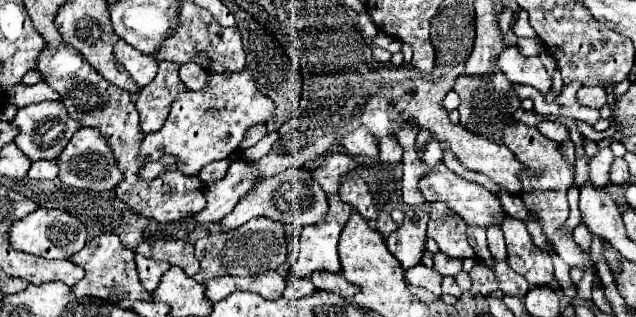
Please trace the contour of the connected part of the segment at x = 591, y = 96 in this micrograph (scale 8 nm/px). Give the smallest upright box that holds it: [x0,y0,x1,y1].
[577,86,607,108]

